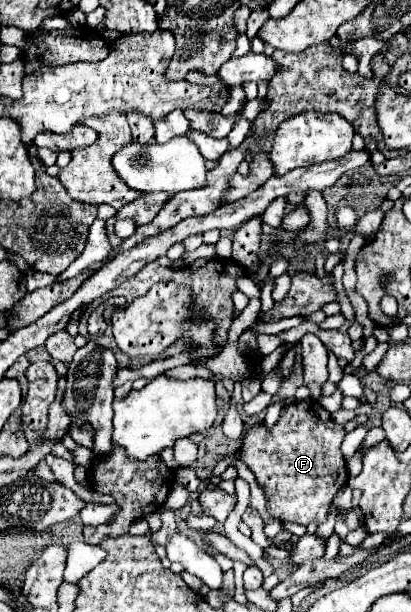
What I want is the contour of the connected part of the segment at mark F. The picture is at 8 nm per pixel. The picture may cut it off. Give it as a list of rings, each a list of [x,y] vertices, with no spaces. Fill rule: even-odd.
[[[318,402],[311,406],[285,406],[273,428],[255,424],[245,430],[241,460],[249,466],[263,488],[273,518],[297,524],[325,522],[333,496],[349,478],[345,458],[339,450],[343,436],[343,426],[333,422],[331,414]]]

